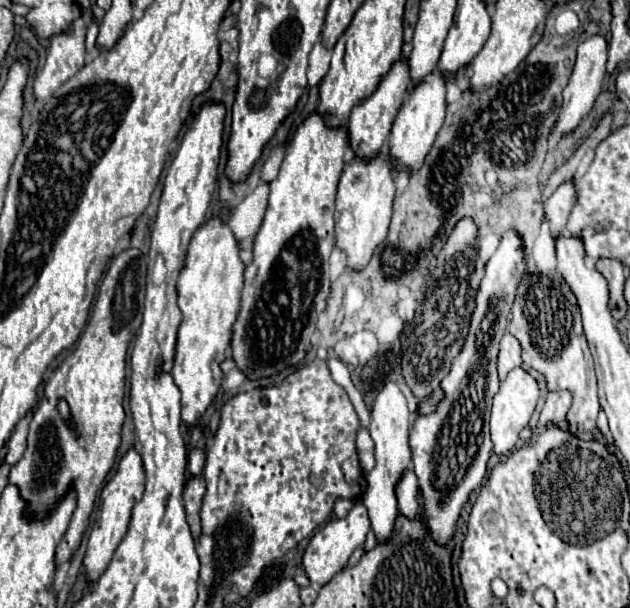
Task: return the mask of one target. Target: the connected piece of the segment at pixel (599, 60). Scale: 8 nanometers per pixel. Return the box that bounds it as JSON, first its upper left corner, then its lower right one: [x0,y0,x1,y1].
[555,35,607,133]

